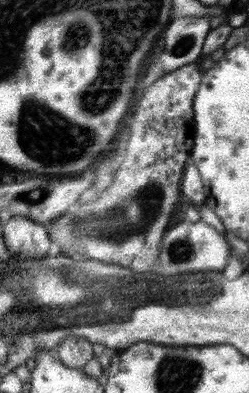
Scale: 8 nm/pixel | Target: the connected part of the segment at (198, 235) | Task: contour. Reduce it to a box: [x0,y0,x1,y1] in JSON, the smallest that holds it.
[158,221,231,276]

